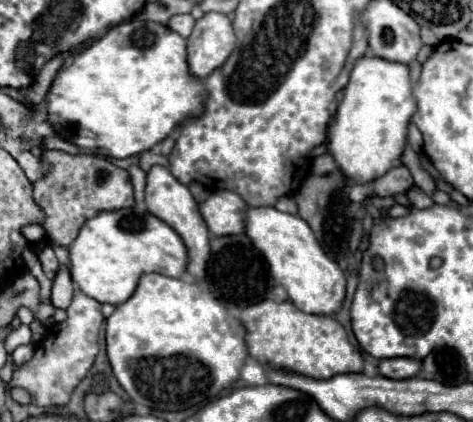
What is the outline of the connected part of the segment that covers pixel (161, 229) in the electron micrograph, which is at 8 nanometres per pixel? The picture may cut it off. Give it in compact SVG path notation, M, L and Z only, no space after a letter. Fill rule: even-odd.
M118 209L86 221L70 249L70 273L74 283L100 303L120 305L134 293L142 273L182 277L188 265L188 249L182 237L152 213L134 215L134 209Z

